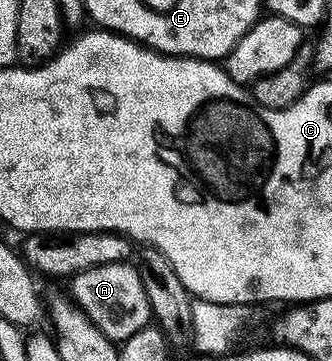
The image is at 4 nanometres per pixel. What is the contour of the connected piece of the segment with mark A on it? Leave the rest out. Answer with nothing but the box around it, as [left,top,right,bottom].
[69,261,153,342]

